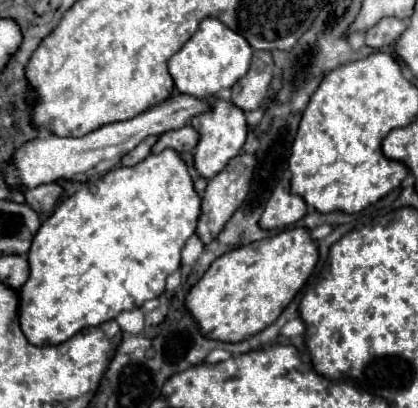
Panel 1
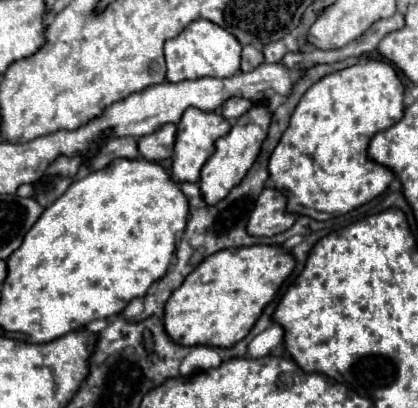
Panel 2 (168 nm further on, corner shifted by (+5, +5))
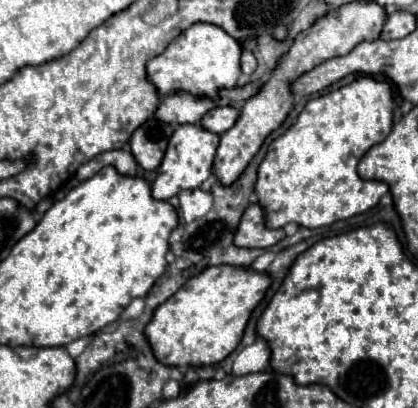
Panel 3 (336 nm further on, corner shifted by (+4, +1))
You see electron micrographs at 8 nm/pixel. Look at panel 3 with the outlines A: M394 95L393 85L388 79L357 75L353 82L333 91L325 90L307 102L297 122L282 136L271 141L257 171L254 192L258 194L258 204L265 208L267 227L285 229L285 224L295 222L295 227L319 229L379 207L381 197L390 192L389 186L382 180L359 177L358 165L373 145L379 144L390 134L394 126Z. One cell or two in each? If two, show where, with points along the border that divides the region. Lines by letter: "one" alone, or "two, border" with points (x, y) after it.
A: one

